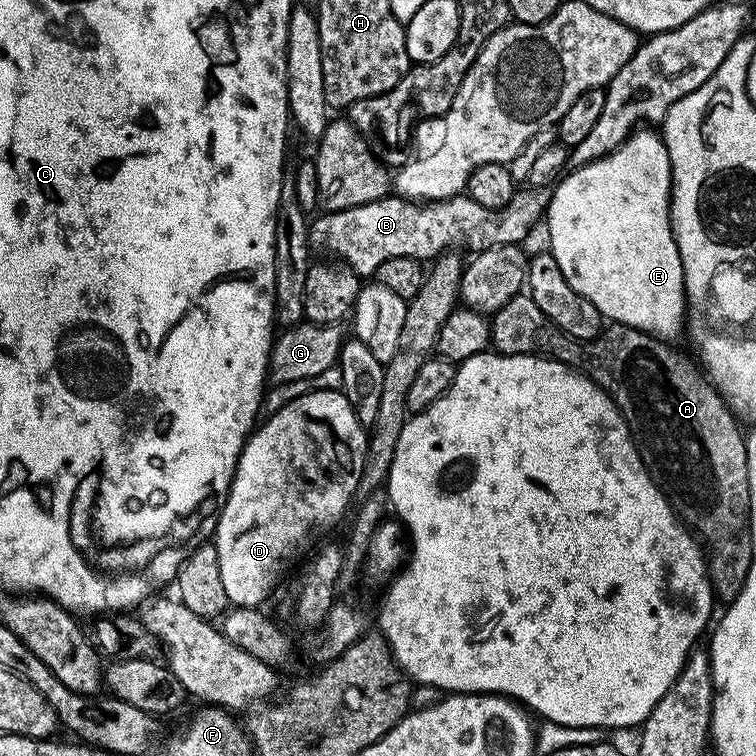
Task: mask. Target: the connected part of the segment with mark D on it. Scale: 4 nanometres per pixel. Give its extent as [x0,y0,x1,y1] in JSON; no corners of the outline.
[214,390,367,608]

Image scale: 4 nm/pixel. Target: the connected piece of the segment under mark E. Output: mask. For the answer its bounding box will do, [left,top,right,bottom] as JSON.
[547,130,685,342]

